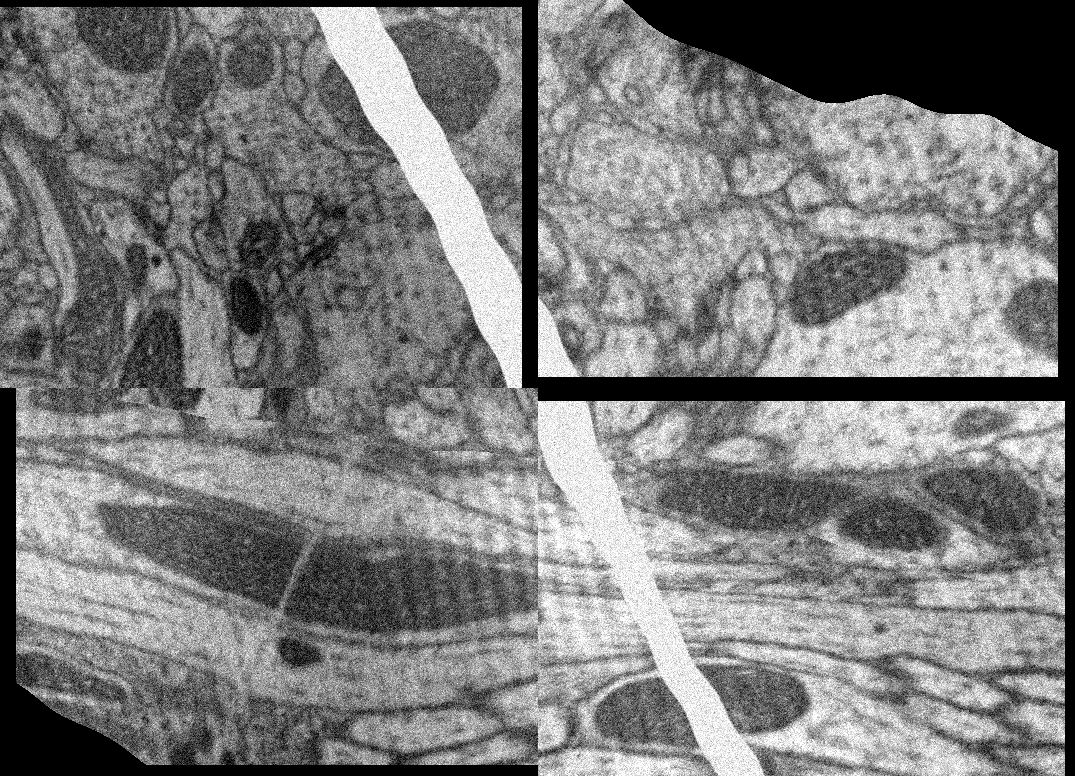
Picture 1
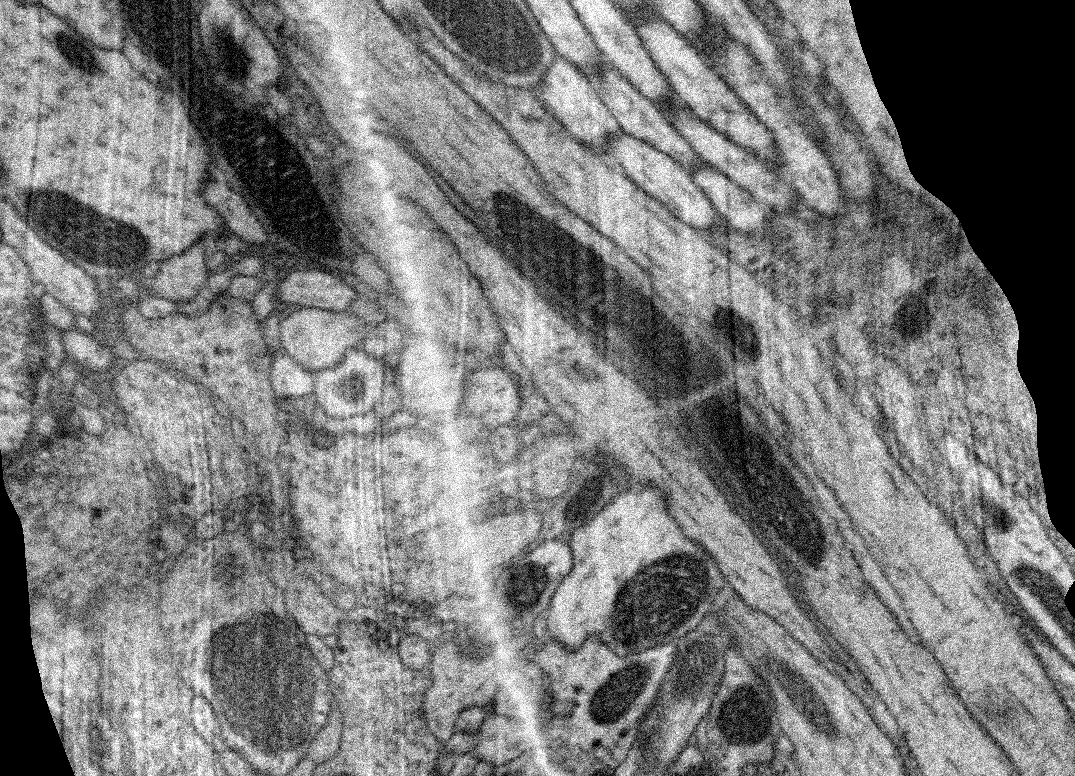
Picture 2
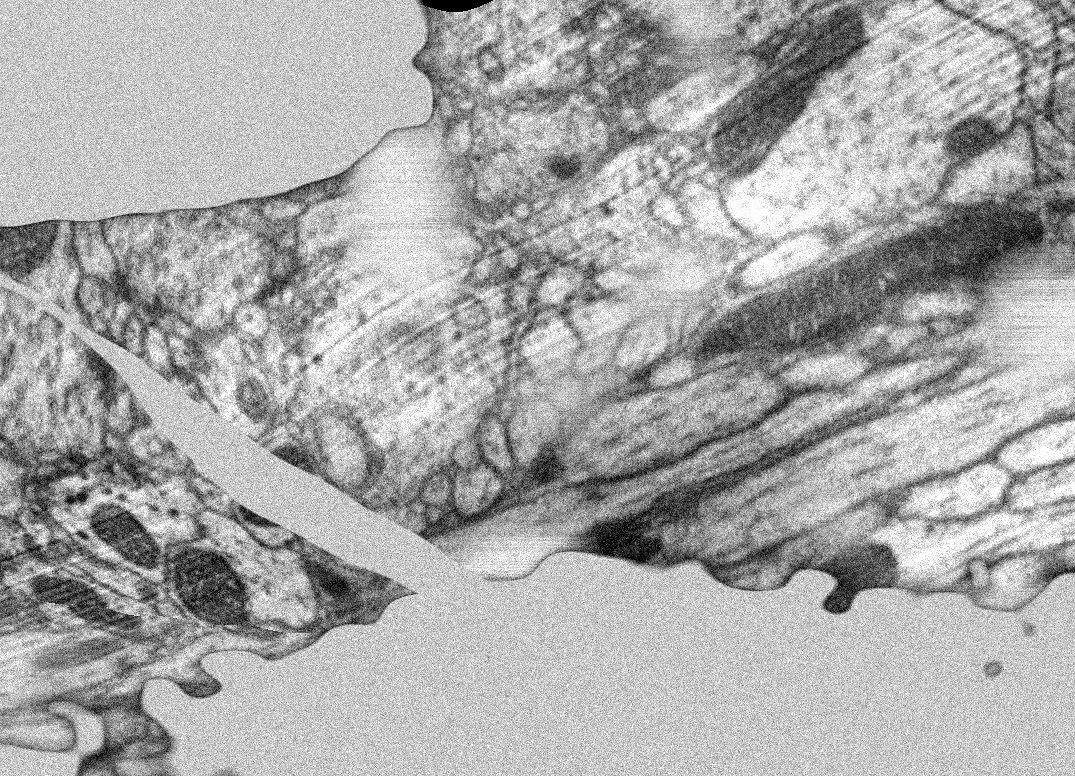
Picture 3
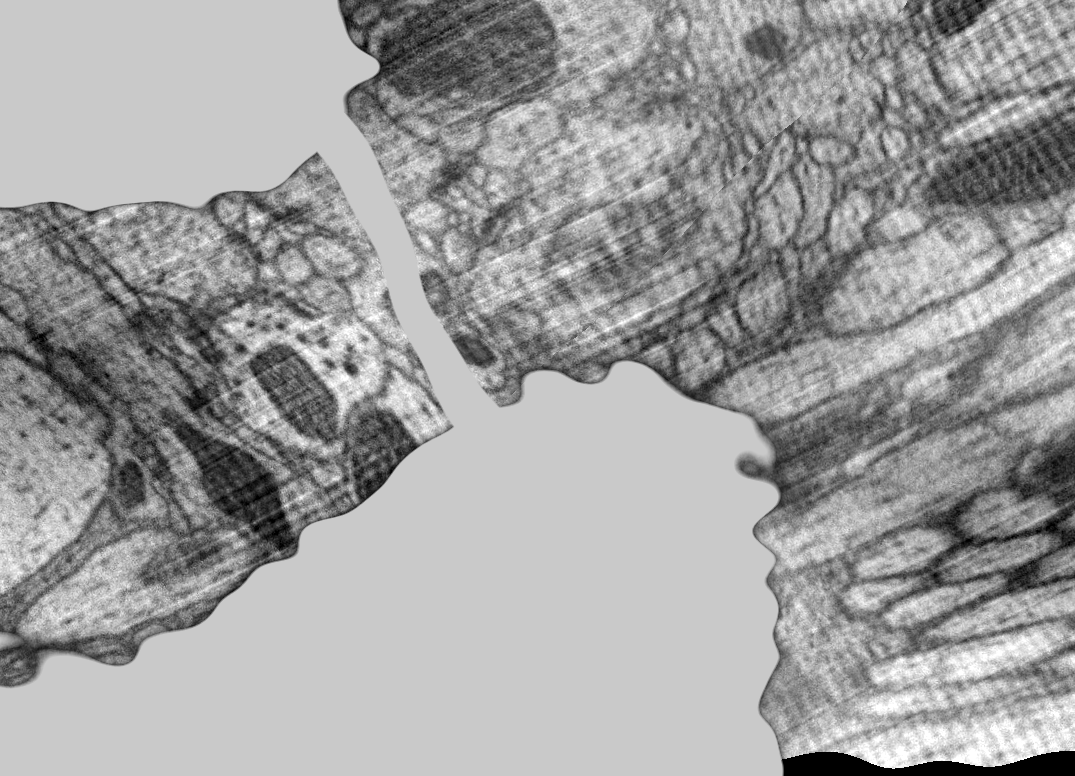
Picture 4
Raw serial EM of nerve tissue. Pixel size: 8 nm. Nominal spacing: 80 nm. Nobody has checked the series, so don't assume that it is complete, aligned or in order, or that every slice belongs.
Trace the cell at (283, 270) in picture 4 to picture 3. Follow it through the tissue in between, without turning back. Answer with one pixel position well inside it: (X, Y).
(154, 349)

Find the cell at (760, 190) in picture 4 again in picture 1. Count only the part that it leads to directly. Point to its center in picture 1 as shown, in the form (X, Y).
(625, 299)

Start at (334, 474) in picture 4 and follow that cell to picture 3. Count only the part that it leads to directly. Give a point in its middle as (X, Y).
(119, 580)

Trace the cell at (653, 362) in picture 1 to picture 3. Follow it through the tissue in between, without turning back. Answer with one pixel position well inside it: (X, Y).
(601, 320)

